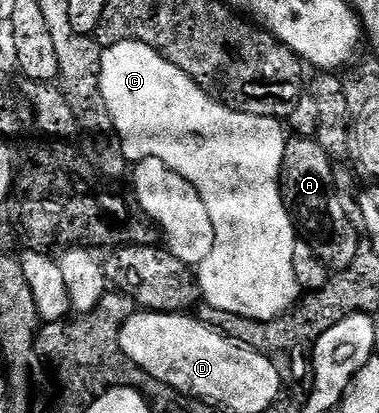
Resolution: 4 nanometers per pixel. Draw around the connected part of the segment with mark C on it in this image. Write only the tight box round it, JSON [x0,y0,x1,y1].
[101,40,301,321]

